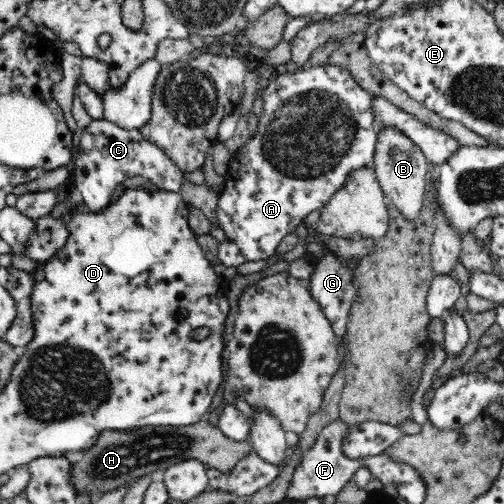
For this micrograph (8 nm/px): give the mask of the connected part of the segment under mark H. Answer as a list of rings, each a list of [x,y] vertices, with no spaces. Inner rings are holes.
[[[225,353],[222,361],[220,388],[208,408],[207,415],[194,424],[188,426],[144,426],[136,428],[132,432],[104,430],[92,448],[82,450],[82,459],[77,463],[72,463],[70,481],[73,486],[85,494],[91,494],[94,500],[98,500],[104,493],[123,487],[134,478],[156,472],[156,470],[164,470],[170,465],[184,462],[188,458],[199,460],[208,468],[230,472],[242,458],[246,458],[254,450],[249,439],[234,441],[226,437],[217,426],[207,422],[208,414],[223,399],[223,392],[227,385],[227,372],[228,356]]]

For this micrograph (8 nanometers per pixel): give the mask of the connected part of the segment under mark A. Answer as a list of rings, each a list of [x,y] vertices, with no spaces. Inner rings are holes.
[[[330,64],[311,67],[308,70],[303,68],[290,72],[279,70],[279,74],[270,80],[262,97],[264,111],[259,117],[256,133],[248,137],[246,144],[232,155],[228,170],[224,175],[223,189],[218,197],[217,223],[226,235],[226,241],[219,244],[218,259],[224,266],[238,267],[244,262],[258,262],[259,260],[269,259],[273,254],[276,254],[276,249],[282,239],[291,232],[295,232],[297,226],[303,223],[308,214],[326,207],[330,198],[334,196],[334,192],[338,192],[346,184],[346,178],[352,174],[352,170],[362,168],[362,166],[366,166],[368,162],[374,160],[379,131],[373,115],[373,96],[352,78],[348,70]]]

